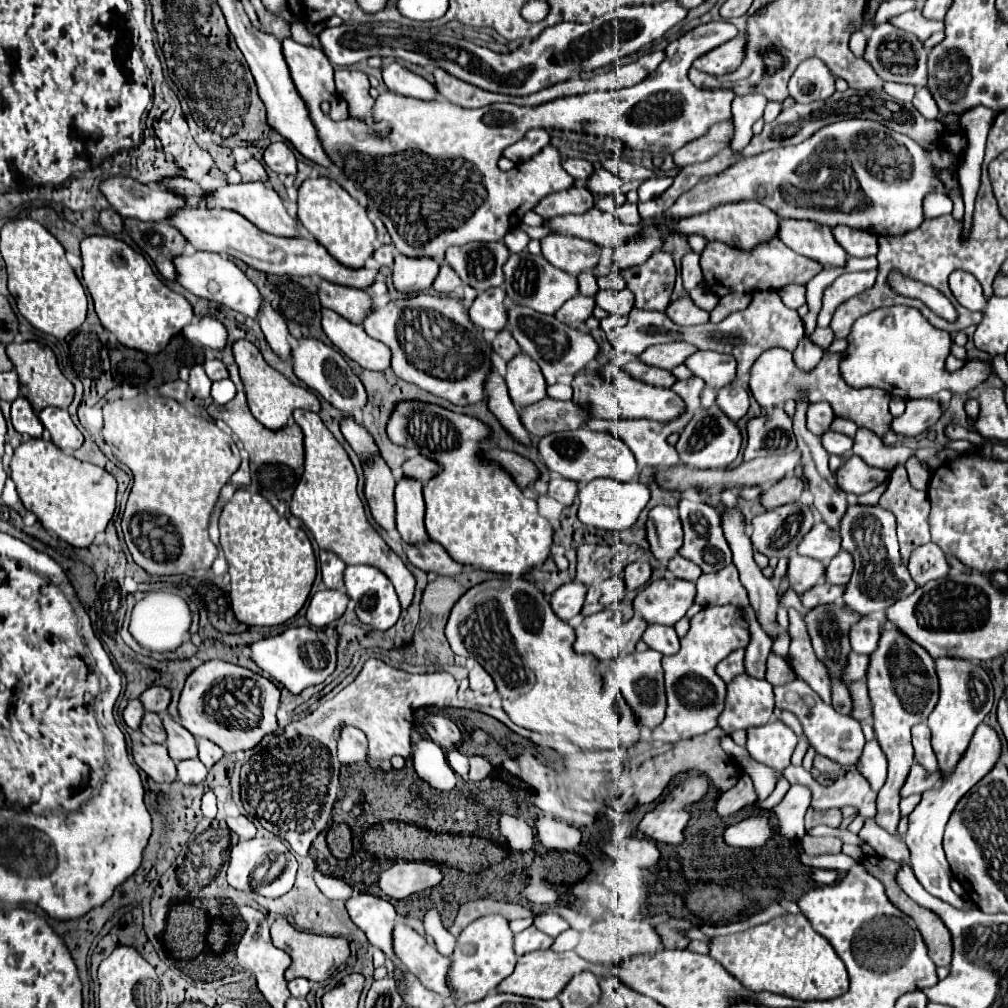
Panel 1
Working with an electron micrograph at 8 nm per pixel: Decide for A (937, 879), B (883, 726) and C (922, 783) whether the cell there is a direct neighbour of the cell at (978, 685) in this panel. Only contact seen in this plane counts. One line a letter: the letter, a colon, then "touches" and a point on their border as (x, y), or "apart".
A: touches (965, 750)
B: touches (939, 689)
C: touches (941, 771)

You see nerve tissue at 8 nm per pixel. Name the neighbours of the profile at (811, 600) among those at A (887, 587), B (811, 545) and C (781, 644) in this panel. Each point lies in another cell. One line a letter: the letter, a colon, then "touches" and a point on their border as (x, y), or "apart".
A: touches (843, 594)
B: apart
C: apart

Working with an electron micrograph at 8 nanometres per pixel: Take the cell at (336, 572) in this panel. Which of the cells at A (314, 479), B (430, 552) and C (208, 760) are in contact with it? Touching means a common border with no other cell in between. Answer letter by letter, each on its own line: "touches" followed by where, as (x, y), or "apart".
A: touches (336, 554)
B: apart
C: apart

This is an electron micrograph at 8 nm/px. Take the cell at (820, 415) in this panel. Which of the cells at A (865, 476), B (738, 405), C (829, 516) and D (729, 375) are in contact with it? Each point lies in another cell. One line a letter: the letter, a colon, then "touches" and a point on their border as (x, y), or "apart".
A: apart
B: apart
C: touches (806, 425)
D: apart

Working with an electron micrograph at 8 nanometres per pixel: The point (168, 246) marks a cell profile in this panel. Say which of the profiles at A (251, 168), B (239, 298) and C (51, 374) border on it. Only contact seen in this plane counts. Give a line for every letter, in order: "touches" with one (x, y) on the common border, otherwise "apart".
A: apart
B: touches (174, 265)
C: apart

